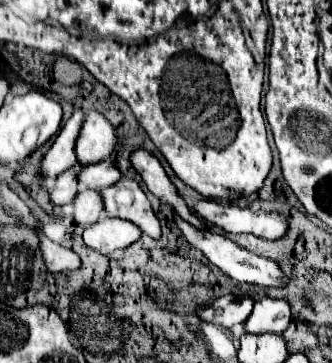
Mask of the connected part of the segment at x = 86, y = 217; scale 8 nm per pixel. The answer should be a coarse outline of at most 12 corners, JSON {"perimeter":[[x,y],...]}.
{"perimeter":[[96,190],[74,198],[76,224],[94,224],[106,216]]}

